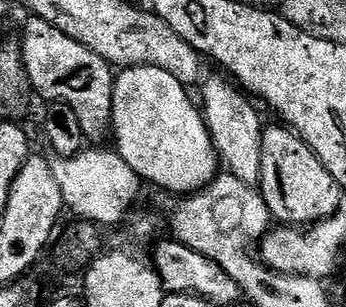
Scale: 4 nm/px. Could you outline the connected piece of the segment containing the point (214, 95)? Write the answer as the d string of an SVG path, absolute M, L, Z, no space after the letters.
M228 78L208 79L204 80L200 88L202 91L199 103L203 108L205 124L213 138L220 162L224 170L239 181L260 184L263 169L263 122L261 123L260 113L253 108L254 100Z

